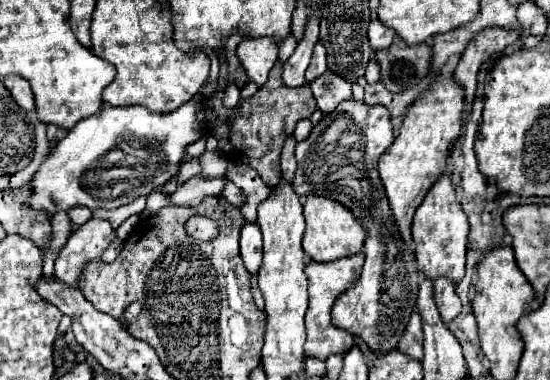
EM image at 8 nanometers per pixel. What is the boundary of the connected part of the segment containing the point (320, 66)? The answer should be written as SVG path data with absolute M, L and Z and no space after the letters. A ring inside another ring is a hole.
M318 40L316 46L314 46L314 52L312 52L310 66L308 66L308 70L306 70L306 82L310 84L312 80L320 78L326 70L328 70L328 68L326 68L326 50L324 50L324 46L322 46L320 40Z

